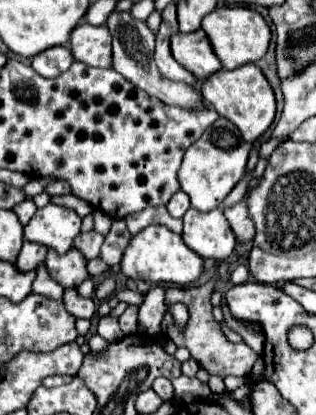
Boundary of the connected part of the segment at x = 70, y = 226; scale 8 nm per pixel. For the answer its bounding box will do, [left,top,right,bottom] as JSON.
[24,204,80,254]

